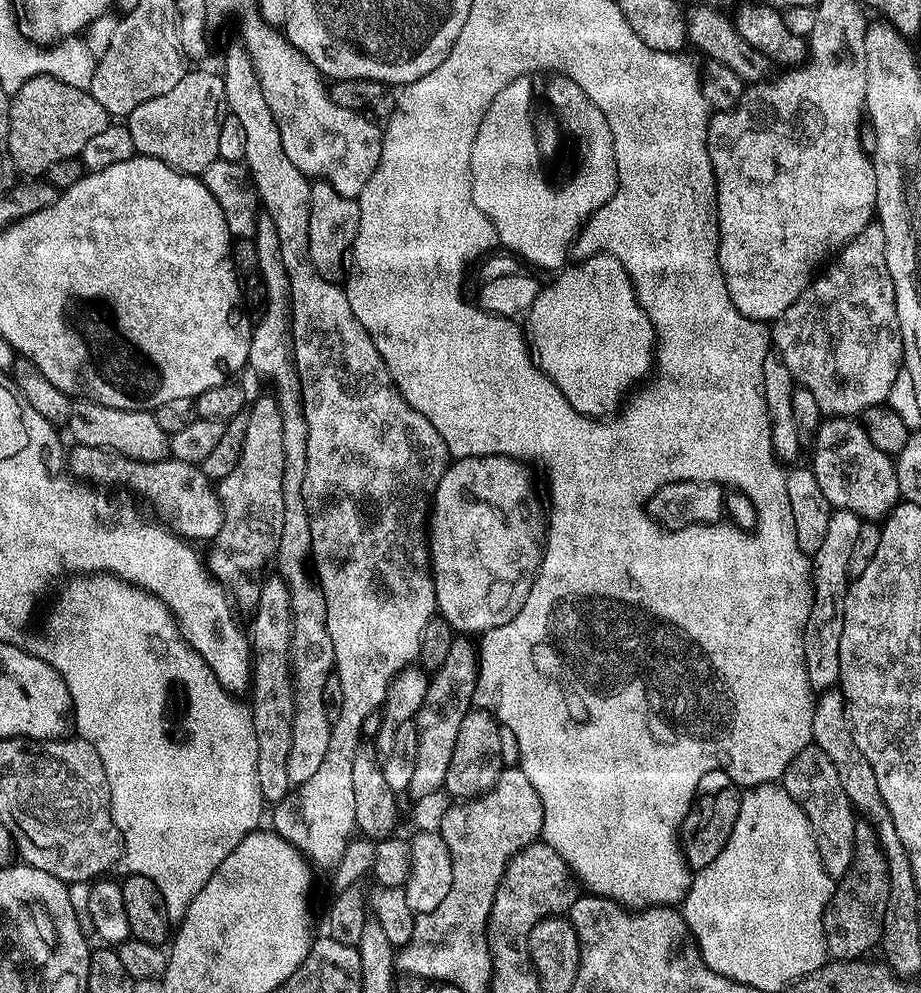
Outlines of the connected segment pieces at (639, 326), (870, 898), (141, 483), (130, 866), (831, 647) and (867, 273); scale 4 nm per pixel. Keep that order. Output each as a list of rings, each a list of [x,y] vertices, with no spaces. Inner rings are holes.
[[[593,252],[580,258],[580,261],[569,263],[567,266],[559,269],[555,273],[556,276],[552,281],[545,283],[540,289],[539,295],[536,296],[532,303],[532,340],[536,340],[536,348],[540,348],[540,360],[544,360],[544,368],[548,368],[548,372],[552,372],[552,376],[556,376],[556,384],[560,384],[560,388],[564,388],[564,392],[568,392],[568,400],[572,400],[572,404],[576,404],[578,414],[583,416],[591,416],[593,418],[608,418],[611,412],[619,413],[624,400],[624,395],[635,386],[639,380],[644,380],[648,376],[648,371],[653,371],[654,361],[658,356],[658,337],[656,327],[650,322],[650,318],[646,314],[646,310],[638,302],[636,297],[636,288],[632,285],[632,279],[628,273],[628,269],[622,266],[622,262],[618,262],[618,258],[614,258],[609,252]]]
[[[856,859],[851,870],[844,879],[835,885],[832,893],[832,902],[824,911],[824,941],[829,957],[834,960],[858,960],[869,955],[871,948],[875,949],[880,942],[882,934],[882,922],[886,914],[886,898],[888,897],[888,867],[880,864],[880,860]]]
[[[76,444],[67,453],[66,462],[77,477],[87,478],[92,482],[106,480],[110,484],[124,483],[142,496],[146,496],[157,508],[172,516],[170,526],[178,536],[183,536],[189,542],[215,540],[218,530],[222,530],[224,521],[224,506],[219,491],[213,481],[197,465],[165,458],[146,462],[135,460],[126,454],[118,454],[109,448]]]
[[[92,574],[87,578],[76,578],[71,581],[68,593],[60,600],[60,612],[52,616],[52,630],[49,640],[40,640],[34,645],[37,656],[42,657],[54,670],[58,670],[60,677],[66,682],[66,690],[70,690],[72,699],[72,714],[74,728],[79,739],[90,742],[94,750],[98,750],[98,758],[102,758],[102,766],[106,766],[106,782],[110,782],[110,806],[112,817],[120,831],[122,841],[122,868],[125,873],[141,876],[148,872],[146,878],[154,882],[154,886],[160,884],[160,872],[176,872],[180,876],[180,868],[192,868],[196,860],[219,860],[226,858],[246,834],[257,831],[261,827],[260,819],[265,819],[266,803],[262,789],[258,782],[258,741],[254,732],[254,722],[251,721],[251,711],[247,703],[239,704],[239,699],[225,690],[218,678],[214,678],[214,670],[206,666],[204,659],[195,652],[180,633],[180,628],[172,618],[172,613],[156,597],[149,595],[141,588],[125,584],[111,574]],[[168,682],[186,682],[188,698],[190,698],[190,710],[186,716],[186,730],[184,734],[176,734],[172,726],[166,722],[164,714],[164,698],[166,698],[166,686]]]
[[[833,511],[830,526],[826,529],[826,539],[818,554],[811,557],[812,569],[812,609],[810,618],[806,618],[804,627],[804,661],[806,674],[813,693],[821,694],[835,689],[840,683],[840,647],[842,646],[842,626],[844,625],[844,607],[850,577],[850,553],[854,551],[854,541],[858,539],[858,530],[862,517],[853,512]]]
[[[879,222],[868,224],[858,238],[840,249],[831,263],[813,279],[810,287],[797,298],[794,306],[771,321],[770,340],[782,362],[786,362],[793,380],[799,387],[814,394],[825,417],[856,418],[864,409],[887,401],[894,378],[898,378],[904,368],[904,347],[894,278],[890,278],[890,266],[886,266],[886,234],[882,234]]]

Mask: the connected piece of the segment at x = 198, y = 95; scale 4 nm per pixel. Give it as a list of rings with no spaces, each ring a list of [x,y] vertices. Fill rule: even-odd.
[[[188,70],[167,94],[162,94],[159,98],[150,98],[150,102],[142,102],[142,106],[134,106],[132,113],[126,117],[126,127],[139,155],[166,162],[166,166],[188,176],[200,176],[206,166],[210,166],[210,162],[220,159],[218,133],[222,130],[225,115],[223,75],[216,73],[215,76],[212,72]]]

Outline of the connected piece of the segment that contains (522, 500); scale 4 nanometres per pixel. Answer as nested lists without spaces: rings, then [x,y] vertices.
[[[471,456],[449,463],[442,482],[438,482],[436,495],[430,504],[428,550],[432,566],[432,581],[436,589],[436,607],[453,633],[483,634],[510,622],[530,586],[534,586],[536,572],[544,557],[546,524],[543,519],[528,516],[528,508],[536,504],[536,492],[523,463],[509,456]]]

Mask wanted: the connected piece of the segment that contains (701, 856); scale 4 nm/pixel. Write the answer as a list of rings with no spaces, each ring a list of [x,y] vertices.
[[[710,770],[710,774],[702,774],[696,787],[696,796],[692,799],[678,837],[680,850],[684,853],[684,861],[689,869],[705,868],[707,864],[714,862],[714,858],[718,858],[718,854],[722,854],[722,846],[726,846],[734,830],[734,822],[738,822],[741,795],[739,783],[730,774],[722,770]]]

